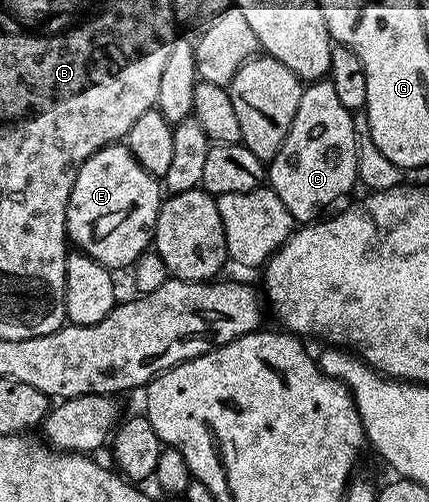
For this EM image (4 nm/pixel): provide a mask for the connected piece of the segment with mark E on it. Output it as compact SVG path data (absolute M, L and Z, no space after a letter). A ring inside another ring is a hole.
M125 144L109 145L88 158L76 175L76 183L68 199L66 236L77 252L86 253L93 261L111 271L122 269L125 265L133 266L138 258L151 248L156 219L163 200L164 189L159 178L144 171L144 167L140 167L140 163L130 154Z

